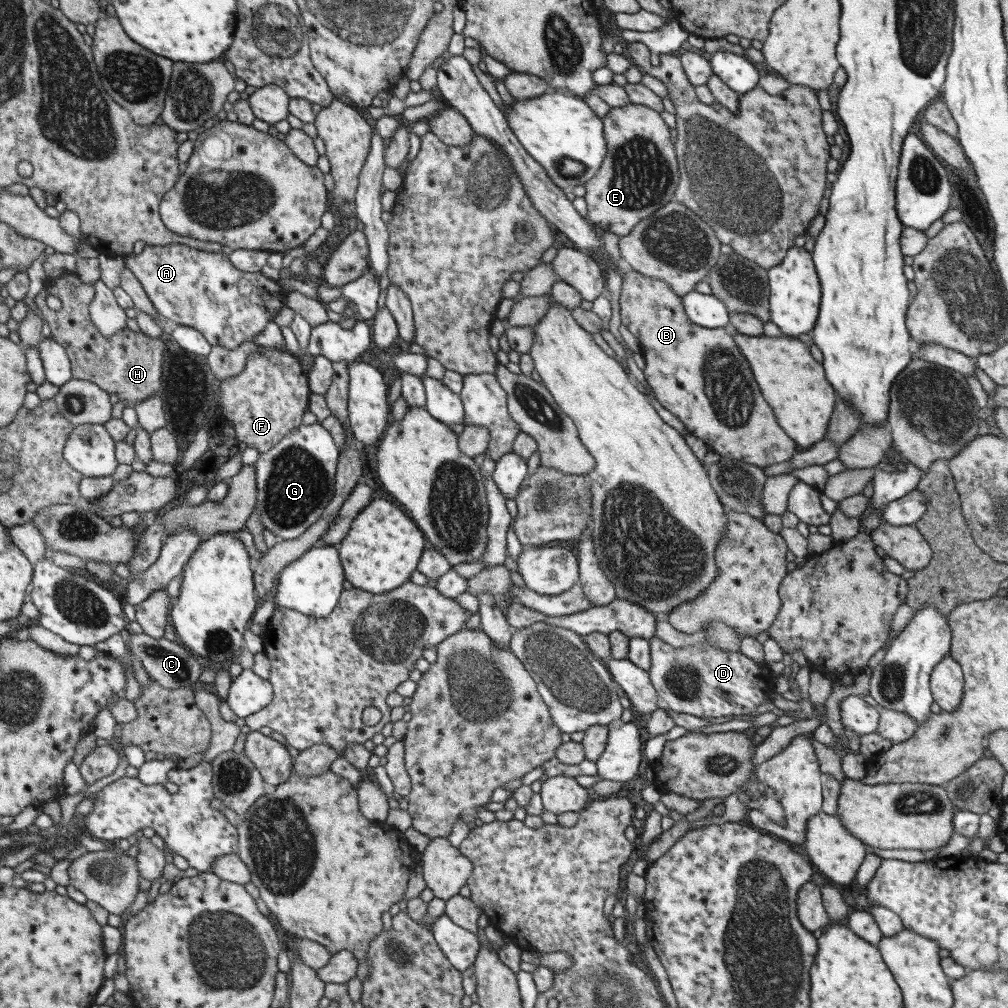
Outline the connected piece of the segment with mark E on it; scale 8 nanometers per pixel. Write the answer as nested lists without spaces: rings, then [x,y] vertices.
[[[629,103],[624,107],[610,108],[610,112],[602,120],[608,154],[596,176],[583,185],[586,190],[584,198],[588,207],[588,221],[601,232],[608,230],[623,237],[630,234],[644,218],[652,216],[659,208],[675,200],[679,184],[679,164],[669,127],[654,109]]]

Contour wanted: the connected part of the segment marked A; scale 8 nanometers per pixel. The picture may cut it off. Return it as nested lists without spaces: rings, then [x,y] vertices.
[[[168,244],[166,246],[146,245],[141,254],[135,255],[132,253],[128,256],[124,256],[124,262],[126,269],[132,271],[133,274],[136,275],[136,278],[142,283],[148,298],[152,301],[154,308],[159,312],[163,319],[168,320],[172,325],[191,326],[192,328],[195,328],[208,339],[208,342],[212,346],[219,344],[228,350],[232,350],[233,348],[238,348],[243,342],[255,340],[255,338],[266,328],[269,320],[274,318],[274,314],[280,312],[280,310],[287,304],[286,300],[288,294],[286,294],[285,290],[281,288],[277,281],[262,275],[260,271],[251,273],[236,268],[230,262],[228,256],[223,253],[204,252],[204,250],[188,248],[188,246],[184,246],[184,244]]]

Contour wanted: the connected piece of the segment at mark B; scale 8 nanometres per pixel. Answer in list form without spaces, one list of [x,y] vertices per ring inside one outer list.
[[[627,269],[623,276],[619,305],[621,324],[641,344],[645,358],[643,372],[655,398],[684,423],[688,432],[703,440],[721,456],[744,460],[761,469],[786,462],[796,454],[797,444],[784,432],[773,408],[764,400],[750,364],[735,343],[730,328],[704,328],[694,324],[686,314],[683,298],[668,283],[631,269]]]

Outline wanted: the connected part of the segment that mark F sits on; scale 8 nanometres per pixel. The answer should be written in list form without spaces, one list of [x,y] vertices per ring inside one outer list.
[[[267,346],[260,347],[259,351],[248,355],[246,366],[244,370],[238,375],[232,378],[227,378],[222,382],[220,386],[220,404],[222,404],[222,410],[224,410],[224,417],[230,420],[234,425],[236,431],[236,438],[239,440],[240,444],[246,443],[248,447],[256,448],[256,450],[262,454],[263,452],[268,452],[274,445],[278,444],[279,440],[282,440],[293,428],[301,425],[302,416],[309,408],[309,382],[305,368],[300,364],[297,357],[290,353],[290,351],[278,349],[278,348],[268,348]]]

